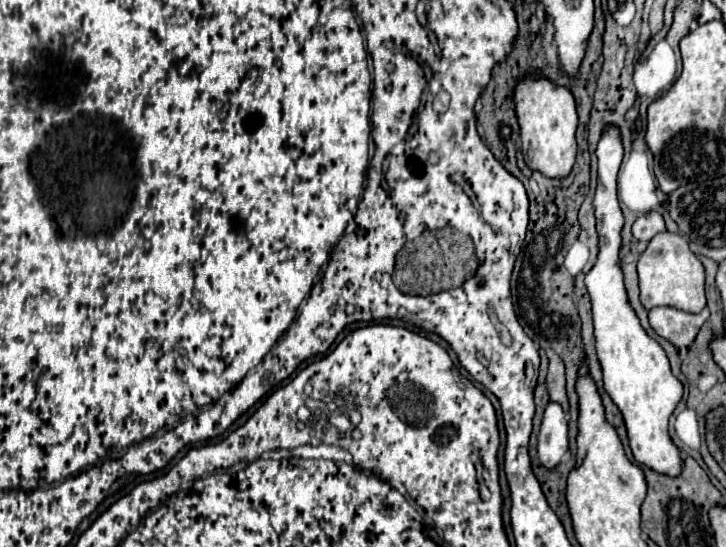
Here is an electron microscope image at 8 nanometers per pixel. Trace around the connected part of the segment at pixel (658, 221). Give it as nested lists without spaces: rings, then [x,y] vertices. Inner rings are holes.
[[[648,212],[632,224],[632,234],[638,242],[650,242],[656,234],[664,232],[664,220],[658,212]]]

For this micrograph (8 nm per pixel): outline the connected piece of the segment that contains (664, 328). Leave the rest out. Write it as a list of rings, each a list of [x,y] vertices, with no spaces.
[[[660,306],[660,308],[652,308],[648,312],[648,318],[650,318],[650,326],[658,336],[666,338],[678,350],[682,350],[694,342],[700,326],[708,320],[708,310],[704,308],[698,314],[688,314],[676,308]]]

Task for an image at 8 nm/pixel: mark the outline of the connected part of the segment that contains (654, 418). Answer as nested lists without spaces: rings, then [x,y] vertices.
[[[612,126],[606,128],[606,132],[602,134],[602,140],[598,142],[596,156],[598,156],[598,188],[596,188],[596,196],[594,196],[594,206],[596,206],[596,222],[598,222],[596,228],[598,228],[598,234],[600,234],[600,254],[598,254],[598,262],[586,274],[584,282],[586,282],[586,288],[590,292],[590,300],[592,300],[596,352],[598,352],[602,372],[604,372],[604,390],[610,394],[610,398],[614,400],[614,404],[618,406],[618,410],[620,410],[620,414],[624,418],[634,460],[638,464],[648,466],[650,470],[654,470],[658,474],[668,474],[670,478],[676,478],[676,474],[680,474],[682,454],[676,448],[676,444],[670,440],[668,420],[670,420],[674,408],[678,406],[678,402],[682,398],[682,384],[670,372],[666,352],[662,350],[662,346],[656,340],[652,340],[644,332],[644,328],[640,326],[638,316],[634,314],[634,310],[632,310],[632,306],[628,304],[628,298],[626,298],[622,272],[620,272],[620,266],[618,266],[618,248],[622,244],[620,230],[622,230],[622,224],[624,224],[624,216],[622,216],[618,196],[616,196],[616,176],[618,176],[618,168],[620,168],[620,162],[622,162],[622,142],[620,142],[620,134],[618,134],[616,128],[612,128]]]

